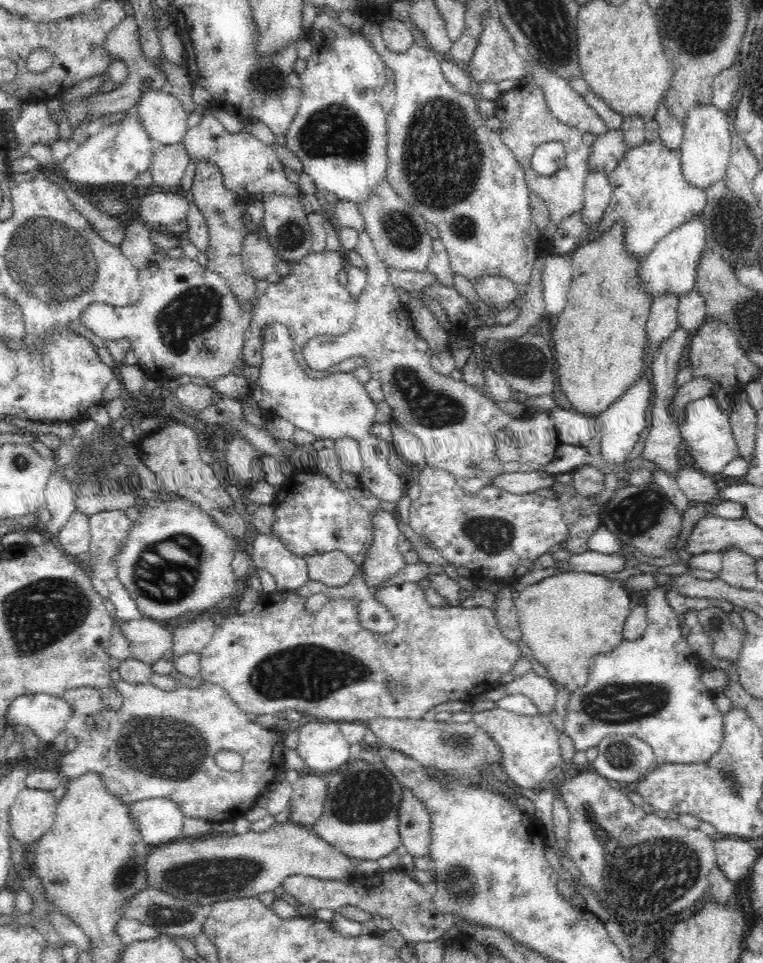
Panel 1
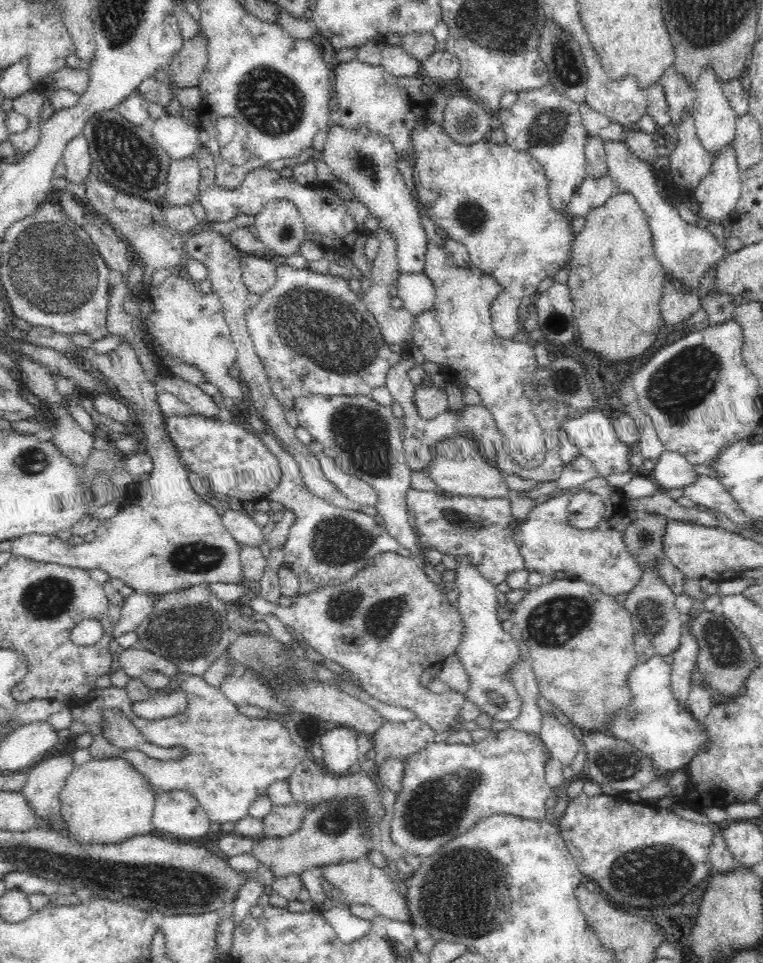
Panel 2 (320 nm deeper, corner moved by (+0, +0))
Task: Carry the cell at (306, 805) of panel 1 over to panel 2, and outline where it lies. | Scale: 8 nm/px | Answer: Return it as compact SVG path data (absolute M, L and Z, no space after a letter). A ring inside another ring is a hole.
M292 802L288 806L273 805L263 818L262 837L288 836L301 827L309 807L303 802Z

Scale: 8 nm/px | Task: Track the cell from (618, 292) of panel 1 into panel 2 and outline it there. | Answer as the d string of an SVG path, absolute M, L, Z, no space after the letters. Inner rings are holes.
M615 192L585 221L582 231L574 235L566 266L577 338L606 364L634 362L661 337L658 331L663 325L660 304L666 272L654 255L652 230L629 193Z

